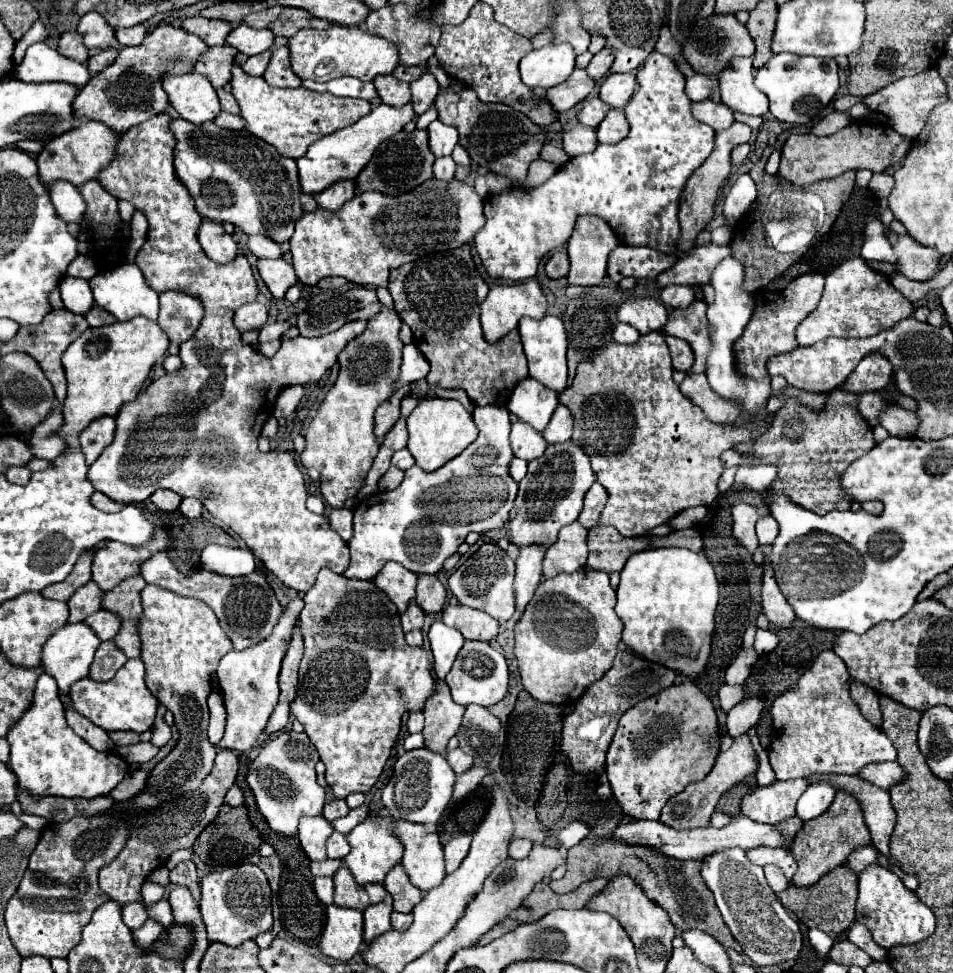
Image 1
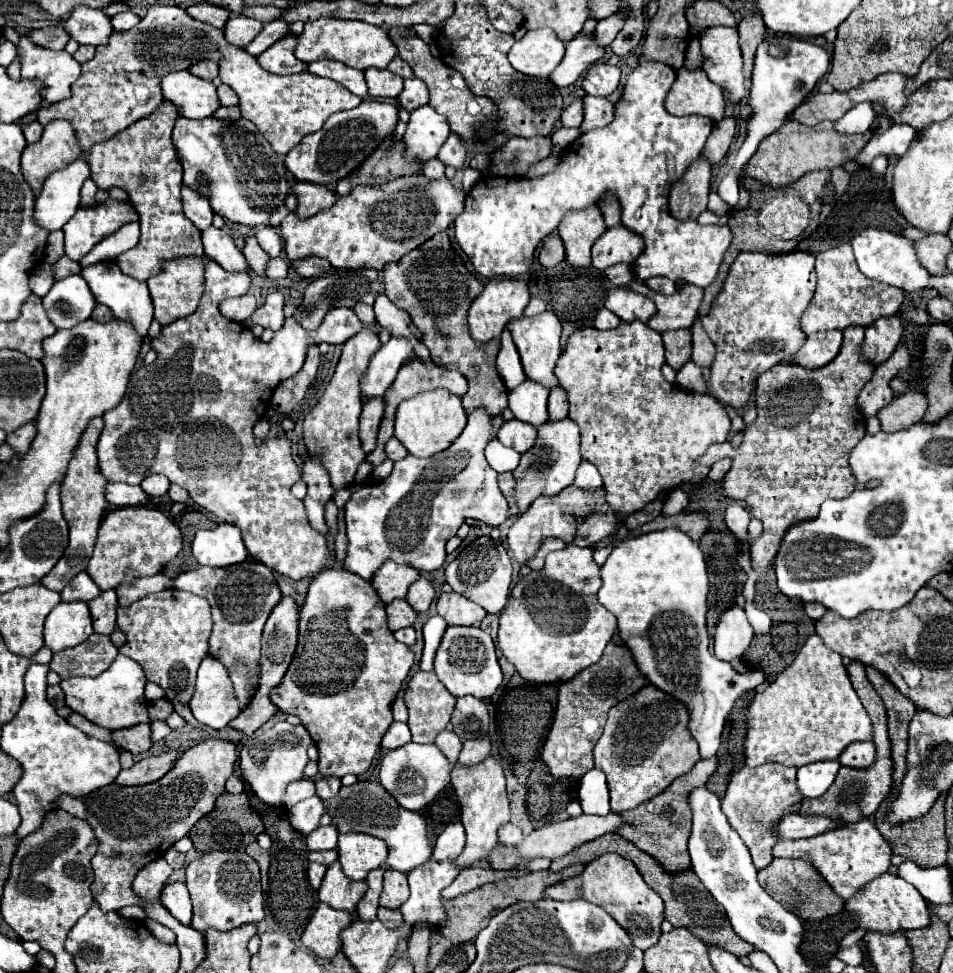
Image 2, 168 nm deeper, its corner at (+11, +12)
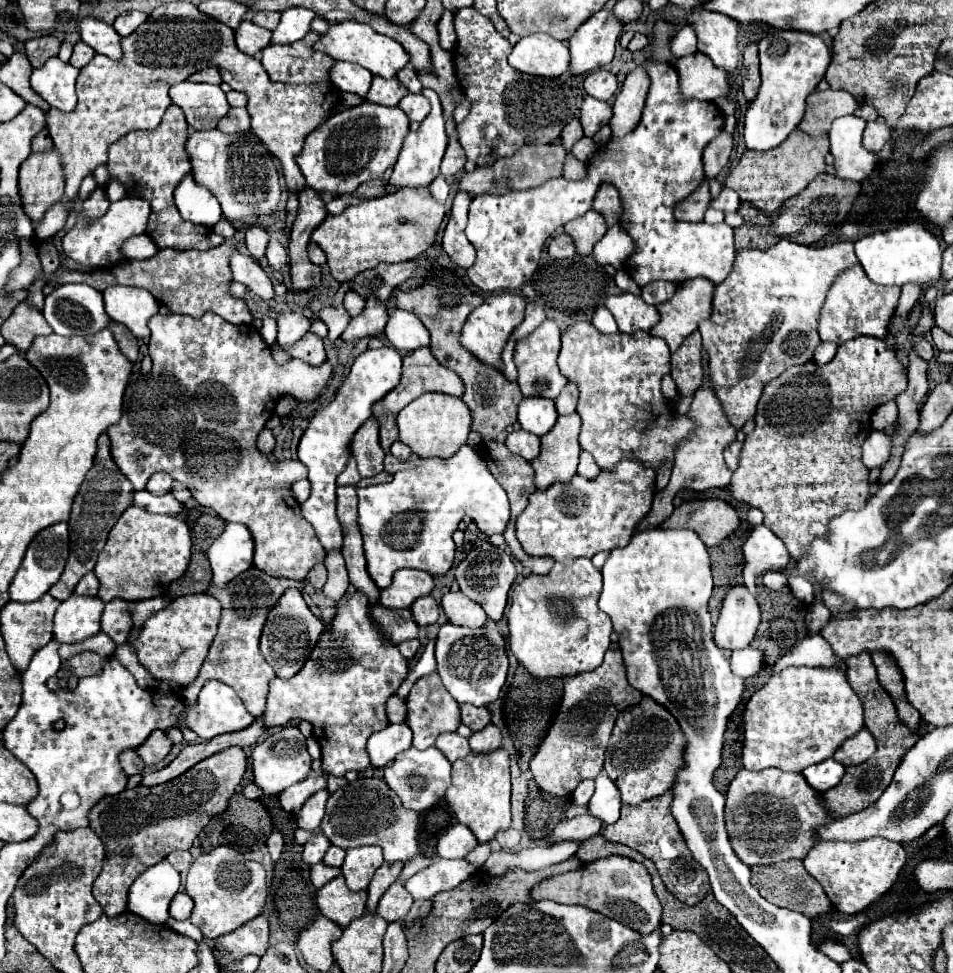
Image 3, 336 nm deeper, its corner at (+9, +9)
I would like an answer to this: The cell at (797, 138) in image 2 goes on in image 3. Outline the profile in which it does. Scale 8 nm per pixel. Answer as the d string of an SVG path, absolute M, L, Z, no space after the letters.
M794 129L788 135L788 139L776 149L770 149L766 153L746 151L740 163L728 175L726 187L734 189L742 201L754 203L764 213L774 213L786 199L798 195L816 175L820 175L826 169L824 159L828 153L830 153L830 141L826 133L810 137L804 131Z

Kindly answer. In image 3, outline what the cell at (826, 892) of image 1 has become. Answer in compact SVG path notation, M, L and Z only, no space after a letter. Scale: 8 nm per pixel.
M788 859L788 861L780 861L780 863L772 863L772 865L752 867L752 885L760 891L760 895L764 899L772 901L774 905L798 911L802 915L808 915L810 919L832 911L832 903L830 903L828 895L824 893L822 885L808 875L808 871L804 869L800 859Z

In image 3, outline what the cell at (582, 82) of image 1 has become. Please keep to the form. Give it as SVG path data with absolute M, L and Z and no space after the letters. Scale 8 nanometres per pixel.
M600 9L594 13L568 41L570 43L570 75L590 73L614 59L614 47L622 33L622 27L612 11Z

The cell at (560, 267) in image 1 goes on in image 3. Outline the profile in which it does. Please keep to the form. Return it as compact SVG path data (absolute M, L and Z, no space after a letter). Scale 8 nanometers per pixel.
M558 231L558 233L550 239L548 255L550 255L552 259L570 259L574 253L576 253L574 243L572 243L572 239L570 239L564 231Z

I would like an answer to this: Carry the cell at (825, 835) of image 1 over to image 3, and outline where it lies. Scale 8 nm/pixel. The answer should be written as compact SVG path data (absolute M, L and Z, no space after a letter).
M860 653L860 655L846 659L846 677L848 677L848 683L852 685L852 689L856 691L856 695L860 697L860 701L864 703L866 729L874 735L878 751L866 763L860 763L856 767L846 767L844 779L836 787L832 787L828 793L822 795L822 801L824 801L824 807L828 809L828 813L838 815L838 817L846 817L850 813L858 813L860 809L874 805L880 799L880 795L884 793L884 789L890 785L894 771L898 769L906 751L920 739L920 733L912 733L904 723L900 723L890 695L880 687L878 679L876 679L876 669L874 669L868 653Z

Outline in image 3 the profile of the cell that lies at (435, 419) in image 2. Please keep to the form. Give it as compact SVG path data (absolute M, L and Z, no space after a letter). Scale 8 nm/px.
M424 393L398 413L400 441L404 441L404 445L408 445L418 457L452 457L466 443L470 423L472 419L466 403L460 397L444 393Z

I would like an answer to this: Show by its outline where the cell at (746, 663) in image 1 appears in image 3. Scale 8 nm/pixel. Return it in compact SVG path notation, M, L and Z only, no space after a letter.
M734 587L722 603L714 629L714 641L722 651L736 651L750 645L760 623L760 609L746 587Z

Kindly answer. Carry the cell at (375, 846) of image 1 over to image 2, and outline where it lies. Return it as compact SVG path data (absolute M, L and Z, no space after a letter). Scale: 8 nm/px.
M340 834L338 862L350 880L364 880L366 874L386 862L386 842L368 834Z

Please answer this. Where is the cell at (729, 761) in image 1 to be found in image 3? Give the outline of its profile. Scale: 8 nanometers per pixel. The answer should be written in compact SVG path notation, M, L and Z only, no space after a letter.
M666 791L664 795L648 799L640 805L622 805L620 819L614 825L606 825L602 829L602 835L608 841L628 845L630 849L642 853L646 859L652 859L668 891L676 895L676 899L688 905L696 905L704 899L706 893L710 893L708 875L684 845L680 827L670 811L670 805L672 805L672 791Z

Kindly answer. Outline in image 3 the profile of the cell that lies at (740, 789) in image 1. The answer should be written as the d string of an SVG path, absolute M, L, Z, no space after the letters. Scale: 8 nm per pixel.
M740 715L730 721L730 727L724 735L724 751L722 765L714 773L714 787L720 793L726 793L730 781L742 769L742 731L740 731Z

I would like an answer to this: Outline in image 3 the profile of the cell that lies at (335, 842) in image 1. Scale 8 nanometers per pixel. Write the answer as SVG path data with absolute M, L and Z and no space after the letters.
M318 833L318 835L310 837L308 843L304 845L302 857L304 857L304 861L306 861L308 865L316 865L316 863L322 861L324 853L328 851L328 847L330 847L330 841L328 841L322 833Z

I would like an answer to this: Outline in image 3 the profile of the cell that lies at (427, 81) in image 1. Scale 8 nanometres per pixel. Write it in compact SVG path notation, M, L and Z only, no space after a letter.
M408 93L404 99L400 99L398 107L410 117L410 121L424 121L426 115L430 113L430 101L420 93Z

